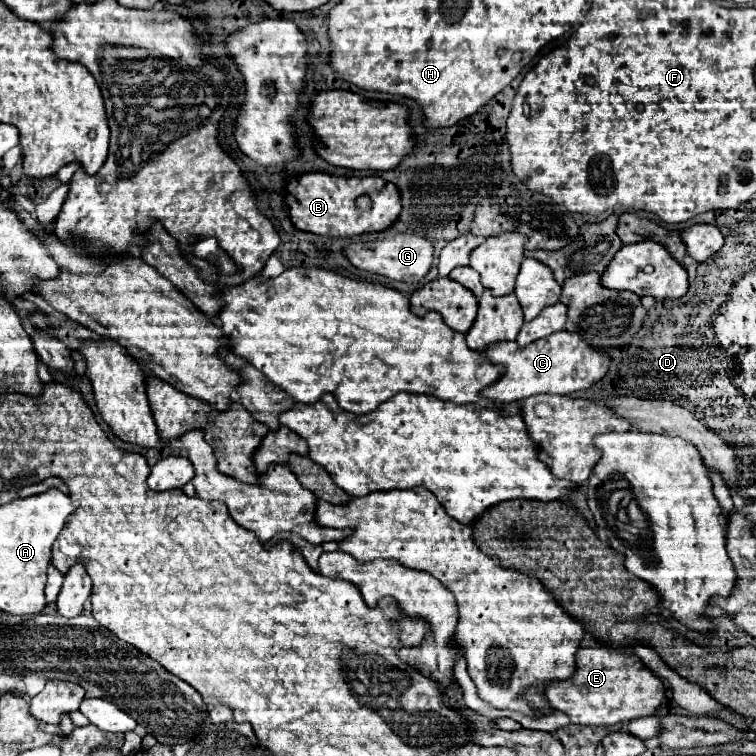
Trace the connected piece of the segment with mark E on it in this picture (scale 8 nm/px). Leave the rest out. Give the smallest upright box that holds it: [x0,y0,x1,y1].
[526,649,664,725]

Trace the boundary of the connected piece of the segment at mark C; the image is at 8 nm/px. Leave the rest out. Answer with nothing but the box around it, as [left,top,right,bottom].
[482,331,610,403]

